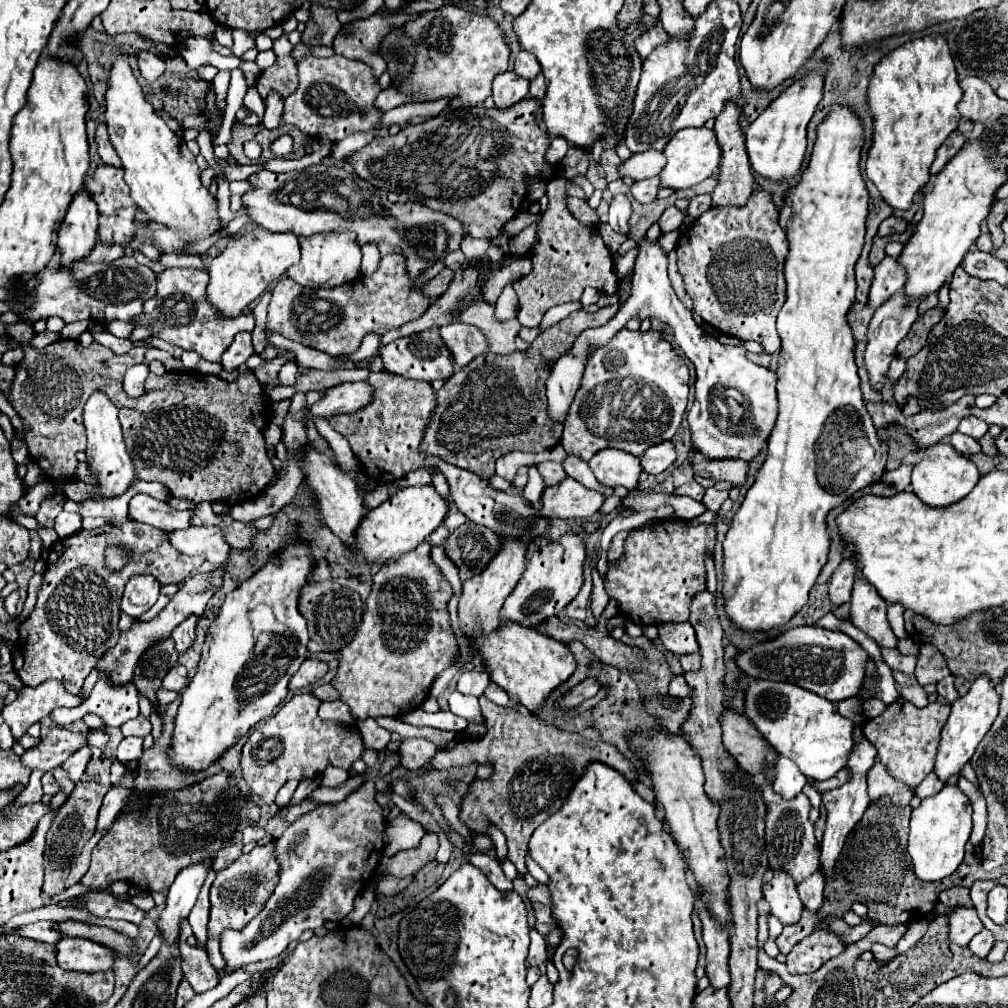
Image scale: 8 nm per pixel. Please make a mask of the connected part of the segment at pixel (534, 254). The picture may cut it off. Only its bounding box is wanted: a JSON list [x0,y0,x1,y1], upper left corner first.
[513,177,619,327]

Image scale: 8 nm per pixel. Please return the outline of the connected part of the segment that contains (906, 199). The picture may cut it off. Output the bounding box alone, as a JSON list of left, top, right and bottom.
[867,35,963,209]

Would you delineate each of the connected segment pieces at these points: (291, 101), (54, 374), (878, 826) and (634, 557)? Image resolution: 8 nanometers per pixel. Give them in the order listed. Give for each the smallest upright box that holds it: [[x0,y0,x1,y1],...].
[[283,55,383,141],[9,339,183,483],[819,803,987,927],[603,521,715,625]]

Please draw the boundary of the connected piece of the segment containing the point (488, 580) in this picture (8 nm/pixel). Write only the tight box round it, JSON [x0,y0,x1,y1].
[459,537,527,639]

